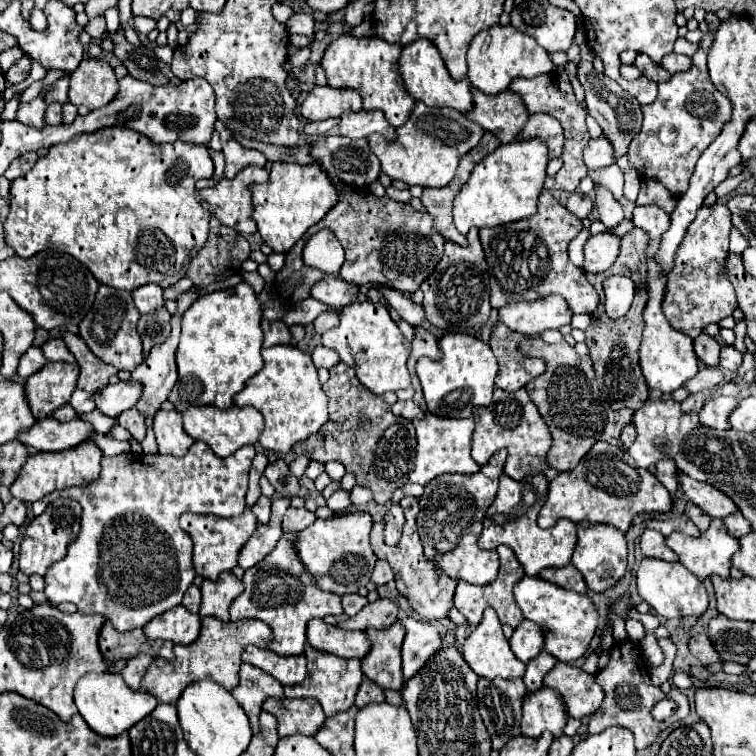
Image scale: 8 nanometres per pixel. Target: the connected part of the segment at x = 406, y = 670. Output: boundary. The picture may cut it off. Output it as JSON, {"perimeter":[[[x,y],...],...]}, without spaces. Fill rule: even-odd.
{"perimeter":[[[403,617],[399,621],[405,627],[405,641],[403,641],[403,679],[407,681],[409,675],[415,675],[427,663],[427,659],[441,647],[441,637],[437,627],[427,621],[419,621],[413,617]]]}

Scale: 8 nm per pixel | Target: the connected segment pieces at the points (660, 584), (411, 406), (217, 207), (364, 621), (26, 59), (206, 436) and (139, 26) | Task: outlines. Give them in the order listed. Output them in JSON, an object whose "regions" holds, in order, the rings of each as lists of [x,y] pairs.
{"regions":[[[[645,557],[637,569],[637,591],[643,601],[647,601],[657,615],[665,619],[681,619],[689,615],[703,615],[709,607],[709,597],[701,579],[697,579],[679,561],[663,561]]],[[[397,401],[391,411],[399,417],[405,417],[405,419],[415,419],[415,417],[421,417],[423,411],[421,407],[415,403],[415,401]]],[[[247,167],[235,179],[223,179],[215,187],[201,189],[201,197],[209,205],[209,213],[223,225],[251,235],[257,231],[257,223],[251,217],[253,205],[249,185],[253,181],[265,181],[267,177],[269,173],[265,169]]],[[[377,599],[375,603],[367,603],[355,617],[347,619],[345,623],[337,623],[337,627],[347,631],[365,631],[369,627],[373,629],[387,629],[397,621],[399,607],[391,599]]],[[[23,55],[17,63],[13,63],[13,65],[9,67],[7,75],[5,75],[7,83],[9,83],[9,85],[17,85],[17,83],[25,81],[25,79],[29,77],[29,73],[31,73],[31,61],[33,61],[33,59],[31,59],[29,55]]],[[[203,405],[203,407],[189,407],[183,413],[183,429],[187,435],[193,435],[195,441],[205,441],[215,455],[227,457],[233,451],[237,451],[243,445],[253,445],[257,443],[261,431],[263,431],[263,415],[255,411],[253,407],[229,407],[229,409],[219,409],[213,405]]],[[[134,16],[134,26],[137,32],[141,35],[148,35],[153,29],[156,28],[157,22],[154,19]]]]}

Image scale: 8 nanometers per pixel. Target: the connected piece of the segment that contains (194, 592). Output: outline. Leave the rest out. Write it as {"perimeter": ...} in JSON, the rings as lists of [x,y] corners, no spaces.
{"perimeter":[[[191,585],[183,597],[183,607],[187,607],[191,613],[197,613],[199,611],[199,603],[201,603],[201,593],[199,593],[199,587]]]}

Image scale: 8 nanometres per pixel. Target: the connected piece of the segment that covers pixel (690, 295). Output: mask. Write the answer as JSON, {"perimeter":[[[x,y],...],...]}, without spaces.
{"perimeter":[[[711,205],[701,207],[697,211],[695,221],[687,227],[685,239],[679,245],[673,261],[673,269],[669,271],[667,295],[663,299],[663,313],[673,329],[685,333],[695,339],[701,333],[701,327],[707,323],[719,323],[723,317],[729,317],[737,307],[735,289],[725,273],[725,259],[729,247],[729,231],[731,231],[731,213],[727,205]]]}

